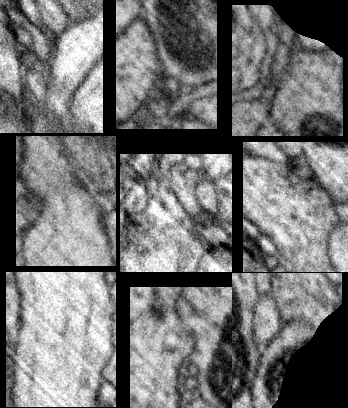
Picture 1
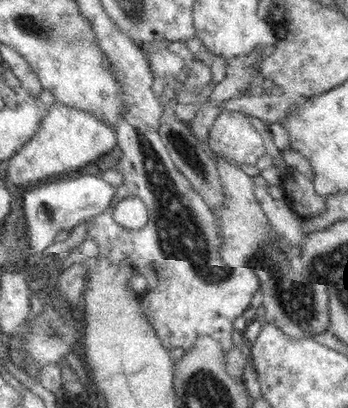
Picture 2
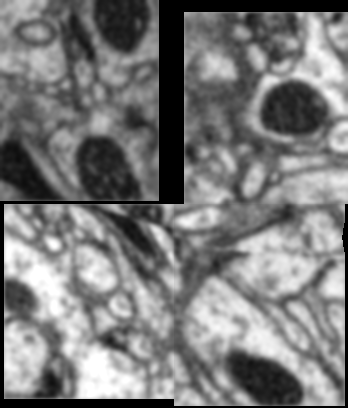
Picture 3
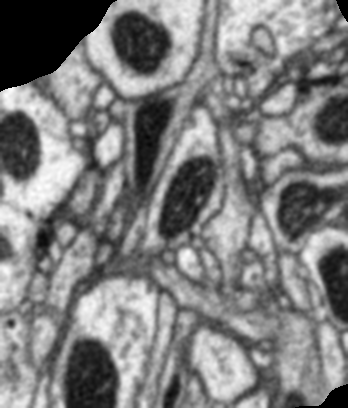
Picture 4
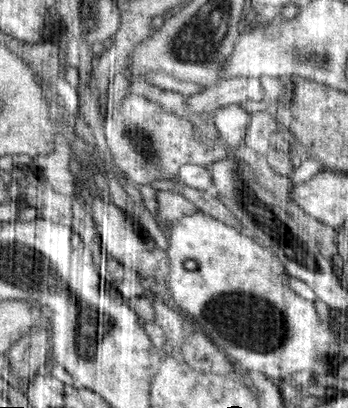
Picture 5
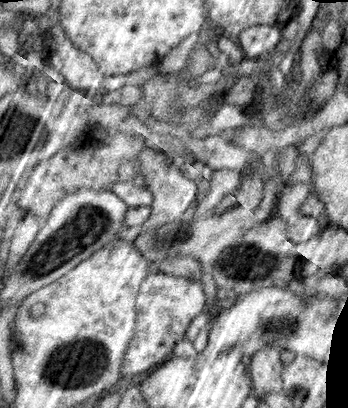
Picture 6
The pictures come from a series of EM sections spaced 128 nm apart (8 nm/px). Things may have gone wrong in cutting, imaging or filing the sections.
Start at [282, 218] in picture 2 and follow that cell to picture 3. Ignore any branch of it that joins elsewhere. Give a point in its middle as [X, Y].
[79, 216]

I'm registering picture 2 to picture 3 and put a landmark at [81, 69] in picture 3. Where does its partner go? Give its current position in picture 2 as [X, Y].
[241, 344]

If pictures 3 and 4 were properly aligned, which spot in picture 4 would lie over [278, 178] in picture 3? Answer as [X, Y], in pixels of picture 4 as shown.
[285, 308]

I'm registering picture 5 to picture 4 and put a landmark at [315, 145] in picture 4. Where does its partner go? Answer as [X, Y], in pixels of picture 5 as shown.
[164, 8]

